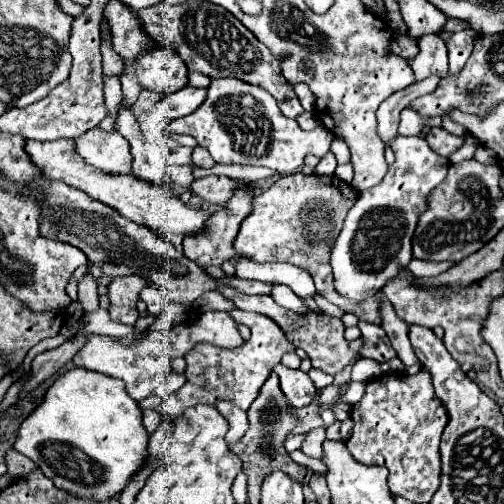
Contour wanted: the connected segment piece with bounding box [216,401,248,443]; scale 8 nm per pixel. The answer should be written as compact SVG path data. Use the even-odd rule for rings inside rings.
M218 401L216 409L224 415L224 419L230 423L230 431L226 433L226 441L228 443L236 443L240 441L240 437L244 437L244 433L248 431L248 417L246 411L238 409L236 405L228 403L228 401Z

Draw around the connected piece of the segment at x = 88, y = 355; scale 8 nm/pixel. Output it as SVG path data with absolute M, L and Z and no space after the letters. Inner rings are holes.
M206 311L206 313L192 313L194 317L176 323L168 331L146 331L134 343L122 343L118 337L110 335L92 335L88 343L76 353L72 359L74 365L86 367L90 371L98 371L110 377L118 377L126 383L126 391L134 401L142 401L150 397L156 385L170 373L172 361L176 357L184 357L190 349L198 343L210 343L216 347L240 347L244 339L236 329L236 321L224 311Z

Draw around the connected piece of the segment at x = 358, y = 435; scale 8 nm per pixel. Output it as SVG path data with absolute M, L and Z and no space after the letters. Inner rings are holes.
M426 369L416 375L380 375L366 383L364 397L352 407L352 437L346 441L348 451L364 465L384 465L390 471L392 495L402 495L412 503L428 503L440 485L440 435L448 423L448 415L440 399L434 395L432 379Z

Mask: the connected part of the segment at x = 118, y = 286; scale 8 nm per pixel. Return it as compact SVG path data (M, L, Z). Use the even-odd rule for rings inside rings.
M124 275L124 277L112 277L108 283L108 299L110 299L110 319L126 325L134 325L138 319L136 301L140 297L140 291L148 287L148 279L140 275Z

